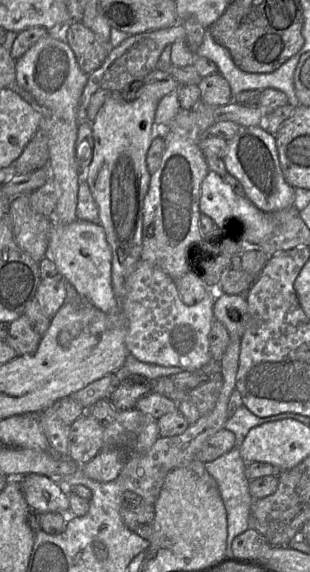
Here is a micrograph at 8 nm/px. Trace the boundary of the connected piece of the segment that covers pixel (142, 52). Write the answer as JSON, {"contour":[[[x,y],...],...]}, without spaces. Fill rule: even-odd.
{"contour":[[[182,23],[172,27],[129,35],[120,45],[110,49],[102,65],[90,73],[78,103],[78,120],[85,121],[86,111],[91,96],[99,90],[109,90],[121,93],[135,81],[145,78],[157,68],[160,56],[166,46],[171,46],[176,41],[185,41],[186,30]]]}

